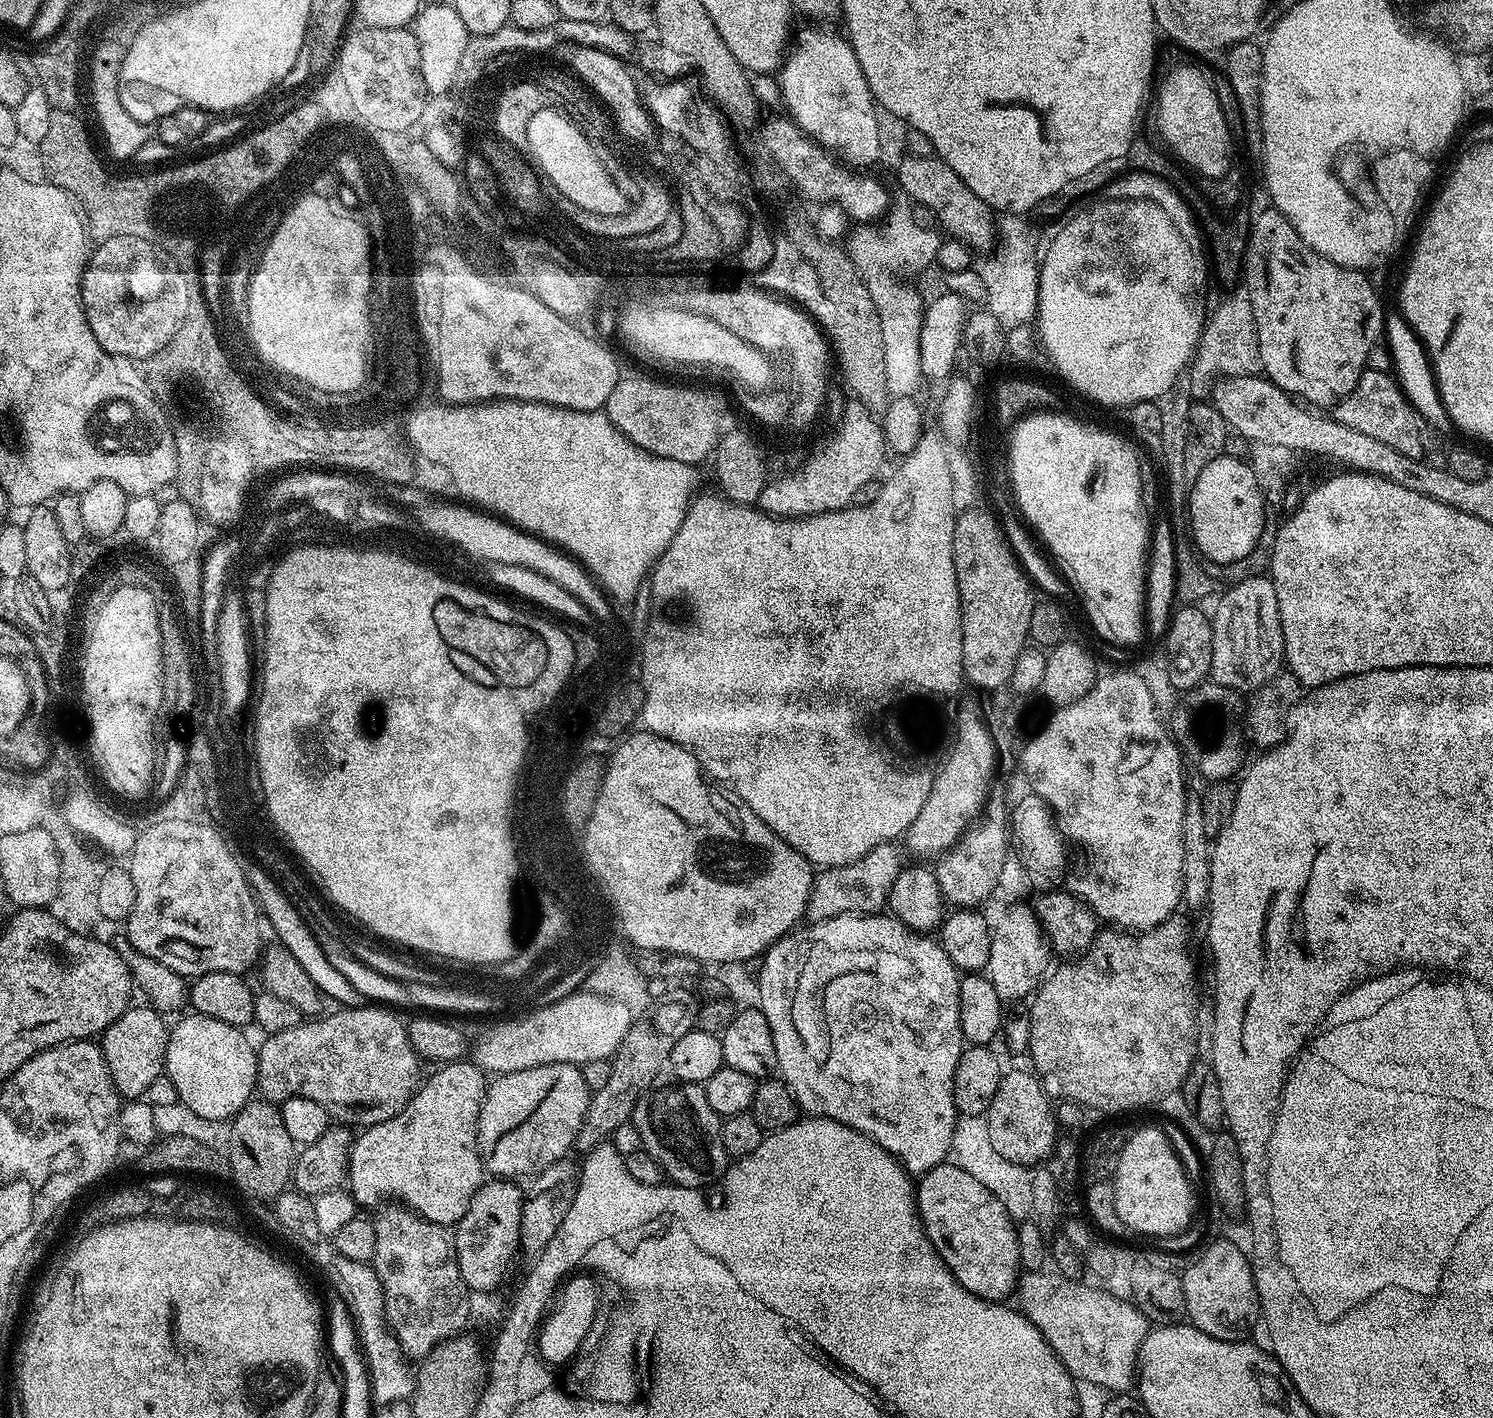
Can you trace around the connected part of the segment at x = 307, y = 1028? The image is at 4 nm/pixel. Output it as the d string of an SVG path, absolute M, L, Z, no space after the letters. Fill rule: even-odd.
M384 1006L340 1008L320 1019L305 1019L290 1030L273 1032L256 1054L256 1086L259 1095L274 1104L297 1096L310 1098L327 1110L333 1121L344 1126L367 1126L394 1118L407 1104L422 1083L422 1061L408 1040L405 1021Z

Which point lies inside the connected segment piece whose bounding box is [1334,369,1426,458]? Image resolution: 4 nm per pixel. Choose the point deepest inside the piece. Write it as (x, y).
(1377, 405)

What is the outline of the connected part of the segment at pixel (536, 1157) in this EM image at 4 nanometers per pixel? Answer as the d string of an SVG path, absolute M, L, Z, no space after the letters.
M547 1064L546 1066L534 1066L530 1070L518 1070L517 1072L505 1072L497 1075L495 1079L487 1085L484 1101L480 1107L478 1126L476 1127L476 1145L480 1148L480 1158L484 1162L485 1169L496 1178L517 1178L516 1176L528 1176L528 1178L532 1178L535 1177L537 1173L546 1170L552 1163L565 1159L565 1157L569 1155L568 1151L573 1151L576 1136L584 1126L589 1099L590 1093L588 1087L582 1078L579 1067L575 1064Z

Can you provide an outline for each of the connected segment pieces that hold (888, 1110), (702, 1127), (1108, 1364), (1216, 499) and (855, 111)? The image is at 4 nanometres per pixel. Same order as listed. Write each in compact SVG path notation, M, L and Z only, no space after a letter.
M874 914L874 922L858 922L858 930L870 930L876 938L872 944L846 944L842 950L842 938L836 936L836 930L830 928L830 920L822 920L811 925L805 936L789 934L776 941L762 957L763 971L763 1010L766 1022L770 1022L770 1034L774 1034L774 1050L778 1054L776 1067L788 1089L796 1095L796 1102L808 1116L828 1116L842 1122L862 1134L866 1134L878 1146L882 1146L891 1156L895 1156L904 1165L909 1174L923 1174L934 1166L945 1163L951 1150L951 1135L954 1132L958 1113L952 1086L954 1070L958 1058L964 1053L966 1041L960 1029L960 977L961 973L950 962L944 948L931 935L921 934L904 927L902 921L886 914Z
M673 1083L673 1088L653 1087L644 1093L636 1103L636 1109L632 1112L631 1123L635 1124L638 1134L644 1143L643 1151L649 1152L662 1166L665 1177L671 1183L680 1185L681 1188L707 1189L715 1185L724 1176L730 1157L724 1148L720 1137L721 1117L706 1102L706 1094L699 1084Z
M1052 1270L1021 1275L1018 1280L1019 1296L1019 1311L1023 1312L1030 1322L1034 1322L1034 1326L1038 1326L1042 1338L1046 1338L1046 1342L1064 1363L1073 1380L1085 1380L1096 1384L1097 1388L1111 1390L1123 1368L1135 1367L1136 1353L1139 1353L1142 1342L1148 1336L1150 1322L1137 1310L1134 1303L1102 1289L1092 1288L1083 1282L1067 1280L1065 1276Z
M1218 455L1212 462L1203 466L1187 491L1188 520L1194 522L1194 527L1197 528L1196 533L1200 536L1200 552L1210 553L1213 565L1236 564L1239 560L1246 559L1255 550L1256 543L1264 532L1264 508L1266 509L1266 501L1254 478L1251 463L1239 456Z
M804 32L797 42L795 39L794 48L795 44L796 50L787 55L778 72L783 107L788 108L788 114L800 127L800 131L821 148L835 154L845 165L855 166L860 170L867 169L864 167L874 163L880 156L880 124L876 121L878 105L872 98L866 74L862 74L862 66L858 66L858 58L851 44L843 35L830 36L826 32Z

